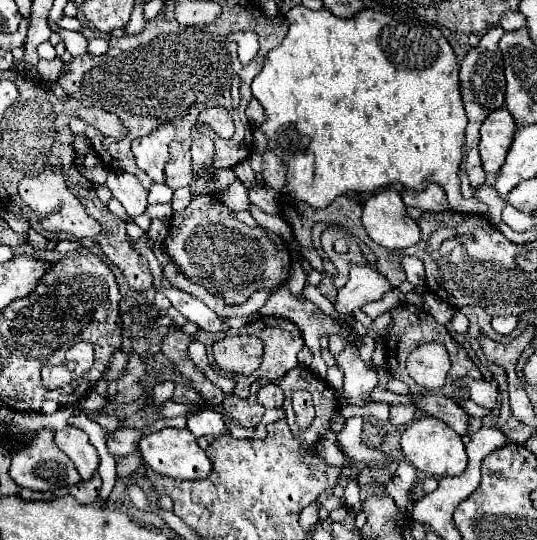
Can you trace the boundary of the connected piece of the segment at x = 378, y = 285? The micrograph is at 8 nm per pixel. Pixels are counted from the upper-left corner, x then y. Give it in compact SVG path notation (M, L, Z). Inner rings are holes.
M350 265L350 279L338 291L334 309L340 315L350 315L366 303L382 299L384 293L390 291L390 285L384 275L380 275L374 267Z

